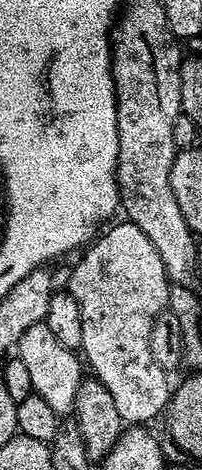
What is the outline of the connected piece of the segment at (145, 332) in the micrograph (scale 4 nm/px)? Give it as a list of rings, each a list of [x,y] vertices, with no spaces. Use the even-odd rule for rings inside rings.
[[[119,221],[111,224],[116,226],[108,225],[82,251],[83,259],[72,268],[66,289],[73,300],[77,300],[81,312],[81,354],[90,373],[109,388],[124,423],[151,424],[158,414],[160,417],[166,411],[173,393],[172,383],[167,383],[168,371],[161,369],[153,360],[153,352],[149,352],[149,332],[153,332],[153,320],[157,320],[162,310],[168,309],[172,283],[167,281],[165,264],[161,264],[161,256],[157,256],[157,248],[153,248],[149,236],[145,236],[137,224]]]

